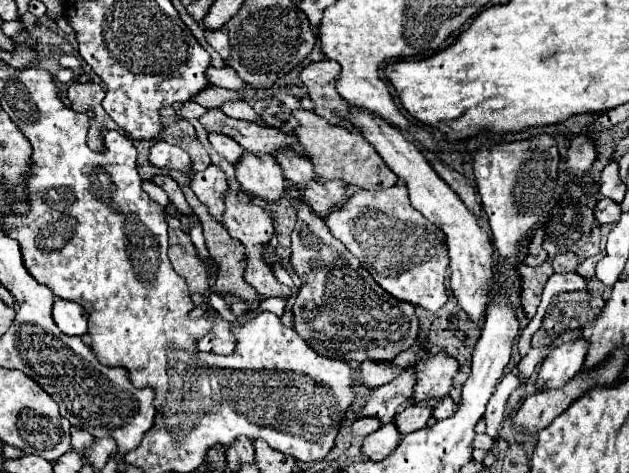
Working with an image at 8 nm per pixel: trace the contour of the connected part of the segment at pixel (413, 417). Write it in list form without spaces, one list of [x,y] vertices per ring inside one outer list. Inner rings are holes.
[[[410,405],[396,415],[394,425],[402,435],[408,435],[412,431],[418,431],[418,429],[426,427],[430,415],[432,415],[432,407],[428,407],[428,405]]]

